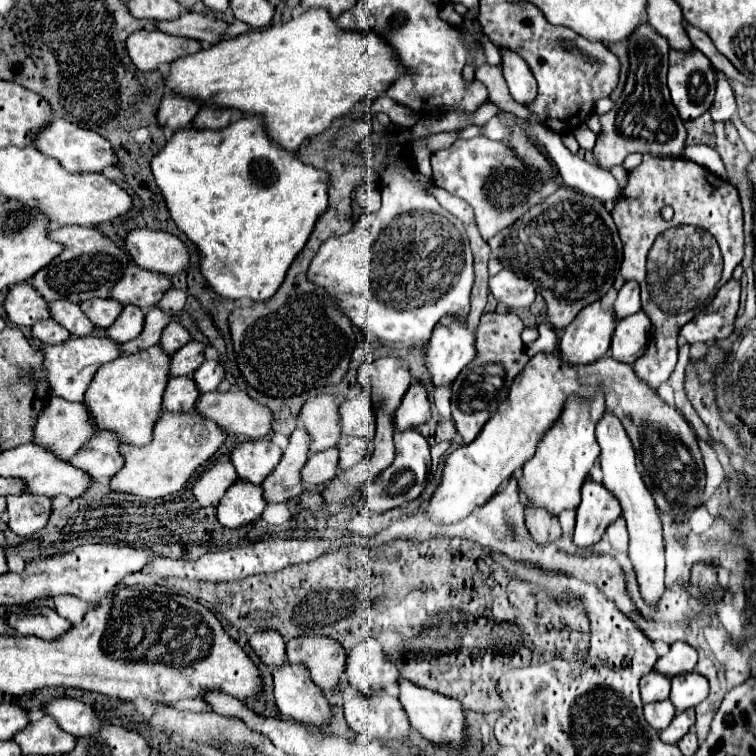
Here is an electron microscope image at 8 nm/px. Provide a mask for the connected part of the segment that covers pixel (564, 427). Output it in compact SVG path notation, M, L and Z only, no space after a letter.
M570 398L566 402L564 412L556 420L556 424L542 436L536 454L524 464L522 478L518 478L518 492L526 496L526 502L532 508L542 508L552 516L558 516L564 510L578 508L580 488L600 454L600 446L594 436L594 426L598 424L602 414L602 398L594 402L578 402L578 398Z

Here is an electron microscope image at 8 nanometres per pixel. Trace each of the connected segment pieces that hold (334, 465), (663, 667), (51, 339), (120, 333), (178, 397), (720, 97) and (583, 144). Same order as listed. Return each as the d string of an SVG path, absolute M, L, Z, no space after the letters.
M328 448L324 452L312 454L302 468L302 484L306 488L320 486L332 480L338 474L338 452L336 448Z
M674 642L670 646L668 654L658 658L658 662L654 664L654 670L672 678L672 676L678 676L684 672L692 672L696 662L698 662L698 654L694 648L690 648L684 642Z
M54 320L36 322L32 328L32 338L38 338L42 344L62 344L70 338L70 332L56 324Z
M124 306L122 314L116 318L116 322L106 330L106 336L110 340L116 340L116 344L124 344L132 338L136 338L144 328L144 314L136 306Z
M190 376L184 378L170 378L162 398L164 412L190 412L196 404L198 390Z
M722 76L718 78L718 88L716 88L716 98L710 108L710 114L716 122L726 122L730 116L736 112L736 100L734 100L734 90L730 82Z
M580 124L580 126L578 126L578 128L574 128L572 132L574 132L574 136L576 136L576 140L578 140L580 148L584 148L584 150L592 150L592 148L594 148L596 136L594 136L594 132L592 132L586 124Z

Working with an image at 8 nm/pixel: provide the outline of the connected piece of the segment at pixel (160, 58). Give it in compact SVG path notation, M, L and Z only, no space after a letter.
M138 30L126 40L128 56L138 70L156 70L160 64L170 64L176 58L194 54L200 50L200 42L188 38L168 36L160 30Z

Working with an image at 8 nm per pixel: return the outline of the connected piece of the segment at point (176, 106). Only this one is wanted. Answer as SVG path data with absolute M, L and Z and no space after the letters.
M166 92L156 116L158 116L160 126L166 126L172 132L178 132L180 128L186 128L186 126L192 124L198 110L200 110L198 102Z

